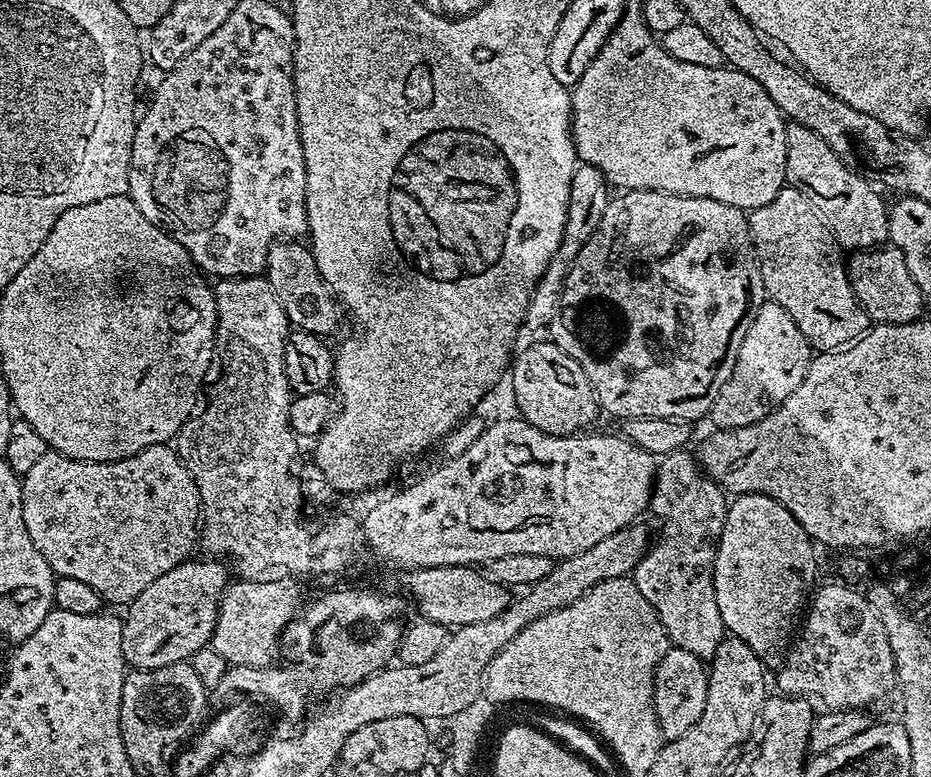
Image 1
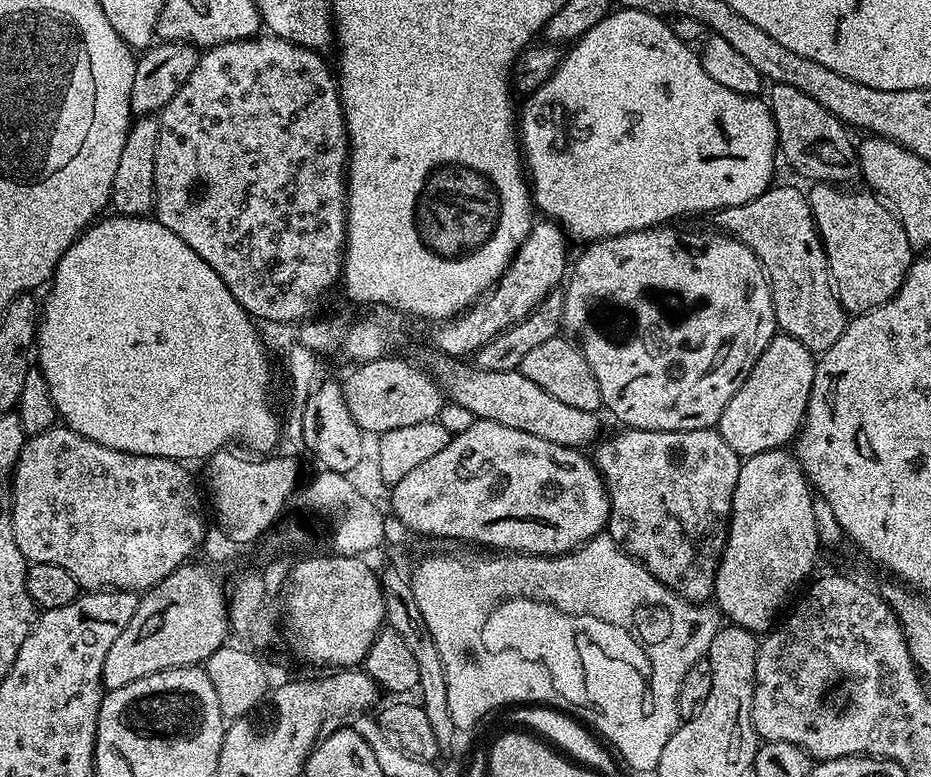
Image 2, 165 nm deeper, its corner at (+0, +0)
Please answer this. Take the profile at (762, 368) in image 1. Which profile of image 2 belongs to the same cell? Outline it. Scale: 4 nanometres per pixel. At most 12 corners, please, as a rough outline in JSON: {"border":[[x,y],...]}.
{"border":[[773,336],[718,431],[742,458],[805,421],[814,353]]}

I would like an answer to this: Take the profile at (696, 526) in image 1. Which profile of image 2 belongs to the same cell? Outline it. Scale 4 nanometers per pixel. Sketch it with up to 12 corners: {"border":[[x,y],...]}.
{"border":[[716,428],[595,445],[607,535],[711,601],[742,457]]}

